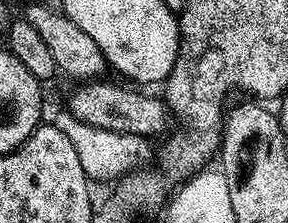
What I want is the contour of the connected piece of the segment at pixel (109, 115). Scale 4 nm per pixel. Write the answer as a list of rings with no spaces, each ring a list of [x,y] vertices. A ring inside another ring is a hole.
[[[96,79],[85,81],[74,86],[67,105],[70,116],[81,119],[90,125],[105,127],[109,131],[118,133],[132,133],[138,137],[155,139],[158,133],[166,134],[167,117],[169,121],[169,110],[167,102],[162,96],[150,97],[150,92],[140,91],[135,87],[128,87],[126,84],[114,85],[108,79]]]

